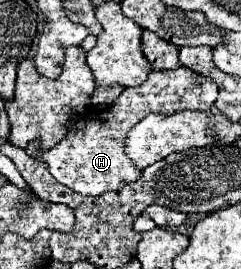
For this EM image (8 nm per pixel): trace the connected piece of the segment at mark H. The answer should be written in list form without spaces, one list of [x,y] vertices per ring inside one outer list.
[[[188,67],[158,73],[152,71],[142,85],[126,87],[112,107],[104,107],[92,117],[80,119],[54,149],[42,153],[38,141],[32,141],[26,151],[32,157],[42,157],[42,161],[48,163],[54,179],[80,195],[102,195],[110,189],[116,191],[128,183],[138,181],[142,175],[142,171],[136,169],[136,165],[132,165],[132,161],[124,155],[124,139],[140,119],[144,119],[148,113],[172,115],[186,109],[208,111],[216,101],[216,93],[218,89],[214,81],[208,81],[208,77],[202,77]]]

